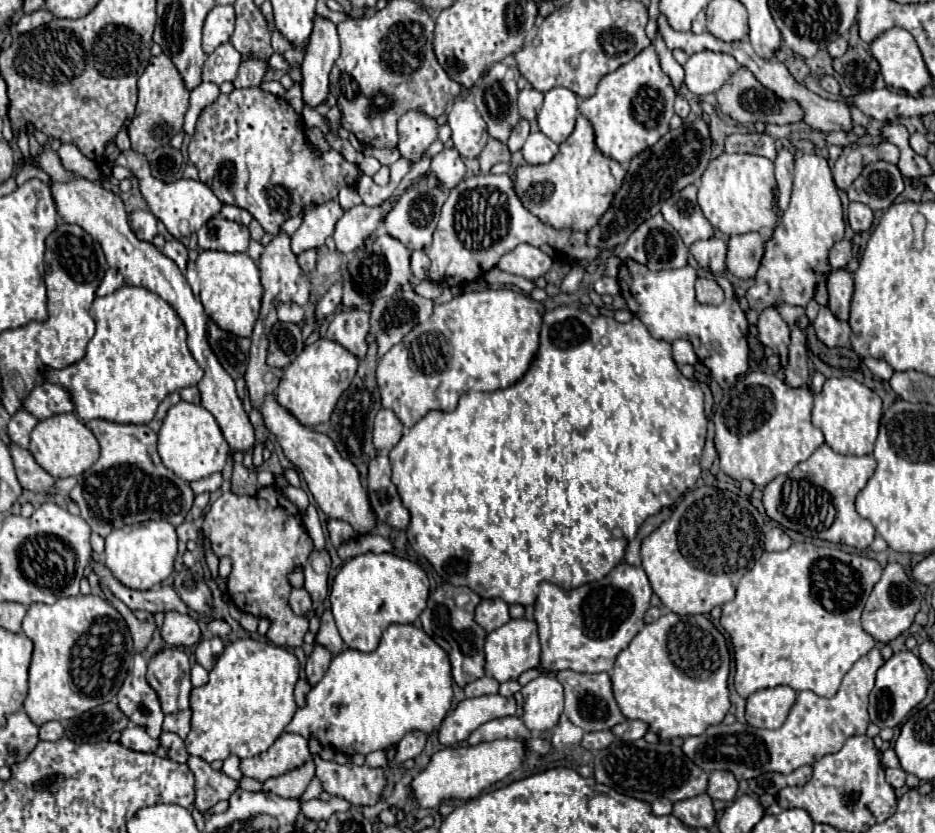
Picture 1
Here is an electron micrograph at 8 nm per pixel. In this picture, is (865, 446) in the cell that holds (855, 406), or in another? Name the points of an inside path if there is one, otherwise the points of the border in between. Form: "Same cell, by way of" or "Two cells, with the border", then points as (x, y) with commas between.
Same cell, by way of (863, 444)

